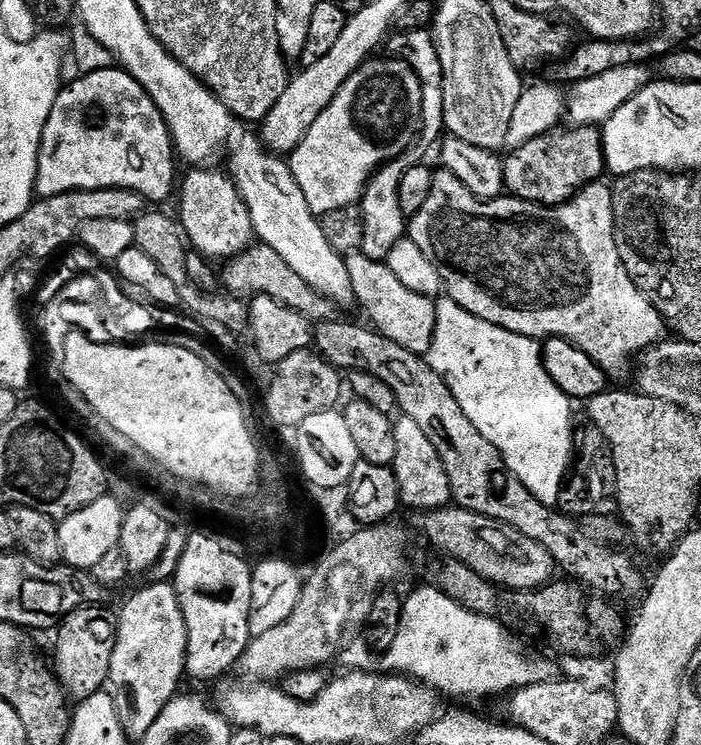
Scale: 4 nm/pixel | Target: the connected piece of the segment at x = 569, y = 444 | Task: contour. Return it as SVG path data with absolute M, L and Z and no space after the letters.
M440 300L436 307L436 329L433 330L426 361L444 379L466 418L474 422L478 434L482 434L486 442L500 451L504 465L521 480L526 490L530 490L538 502L549 506L559 505L560 494L574 464L574 404L546 374L541 345L531 336L519 336L510 330L502 330L502 326L494 326L470 314L463 303Z

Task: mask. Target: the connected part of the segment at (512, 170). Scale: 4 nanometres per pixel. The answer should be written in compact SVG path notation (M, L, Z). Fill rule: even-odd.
M561 126L542 134L507 153L508 160L506 156L503 161L504 187L515 199L545 206L567 204L584 185L593 183L600 171L605 171L601 129L596 126L566 128Z

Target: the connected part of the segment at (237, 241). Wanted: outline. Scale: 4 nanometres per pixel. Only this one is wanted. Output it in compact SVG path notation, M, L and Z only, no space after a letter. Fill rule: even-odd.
M192 170L192 173L188 177L183 177L182 183L178 188L178 196L180 192L180 216L178 215L178 224L182 229L183 235L186 237L187 243L193 248L196 247L198 251L204 256L213 256L216 260L227 261L229 258L235 258L242 252L247 252L253 247L254 235L251 224L251 216L248 212L247 206L244 204L244 198L240 194L240 189L237 188L235 180L232 179L231 175L225 174L224 176L220 172L200 172L204 170Z

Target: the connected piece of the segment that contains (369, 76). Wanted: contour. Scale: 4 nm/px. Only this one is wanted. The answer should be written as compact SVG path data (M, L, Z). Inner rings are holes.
M371 58L365 61L363 65L342 85L332 104L317 118L317 121L310 126L305 133L303 140L291 149L290 167L292 176L296 180L296 185L302 190L302 194L306 194L306 202L310 206L310 210L318 218L328 218L333 214L343 213L343 208L348 208L352 203L359 201L364 195L364 190L368 186L369 180L376 175L377 171L386 164L392 163L394 160L401 159L405 154L404 151L411 146L416 140L416 135L420 132L420 124L425 123L424 119L424 87L420 85L420 75L412 69L407 59L400 60L378 60L379 58Z

